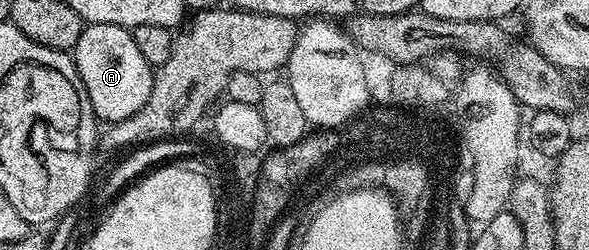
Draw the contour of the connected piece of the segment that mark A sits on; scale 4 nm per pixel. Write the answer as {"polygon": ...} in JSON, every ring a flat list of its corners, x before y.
{"polygon":[[97,22,85,25,76,41,74,57,78,76,82,76,82,84,86,84,90,96,92,113,101,123,126,120,150,100,154,68,142,57,138,44,134,44,129,27]]}

